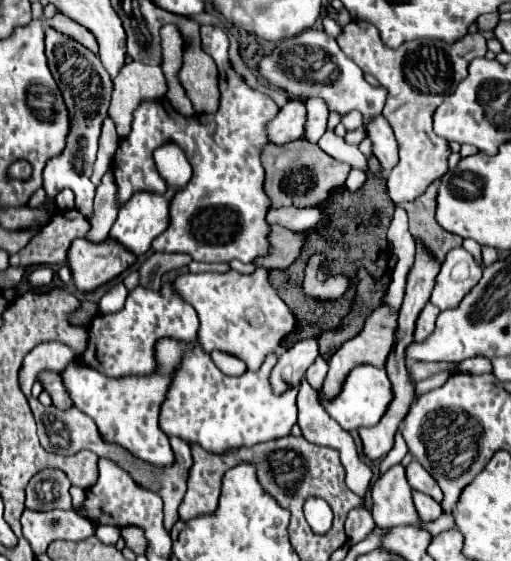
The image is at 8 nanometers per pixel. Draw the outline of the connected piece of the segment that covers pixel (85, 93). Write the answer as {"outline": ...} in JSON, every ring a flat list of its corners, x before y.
{"outline":[[45,29,45,53,49,59,51,75,57,81,65,107,71,115,71,131,67,133,65,151,47,161,43,187,49,197,55,197,63,187,73,189,77,199,77,209,89,219,93,215,93,195,95,195,95,185,89,181,89,177,93,173,101,125,103,119,107,117,107,109,111,103,113,81,95,53,91,53,87,47,83,47,81,43,73,41,71,37,55,29]]}

